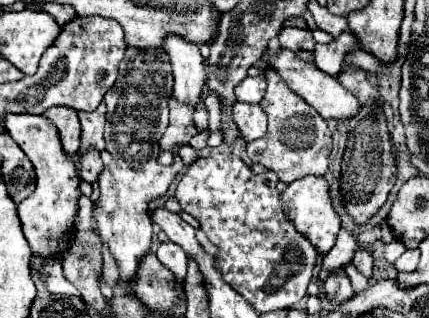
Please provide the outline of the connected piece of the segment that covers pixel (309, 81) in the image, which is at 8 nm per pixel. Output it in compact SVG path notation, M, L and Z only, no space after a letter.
M282 49L278 55L274 57L268 57L264 55L266 59L266 67L272 67L280 79L284 79L284 83L288 85L290 91L294 91L298 97L302 97L310 107L314 107L326 121L330 119L336 119L336 121L344 121L344 119L350 119L356 115L356 111L360 109L358 105L358 99L344 87L340 87L338 79L326 75L324 71L320 71L316 65L312 63L304 63L302 59L296 57L296 53L288 51L288 49Z

